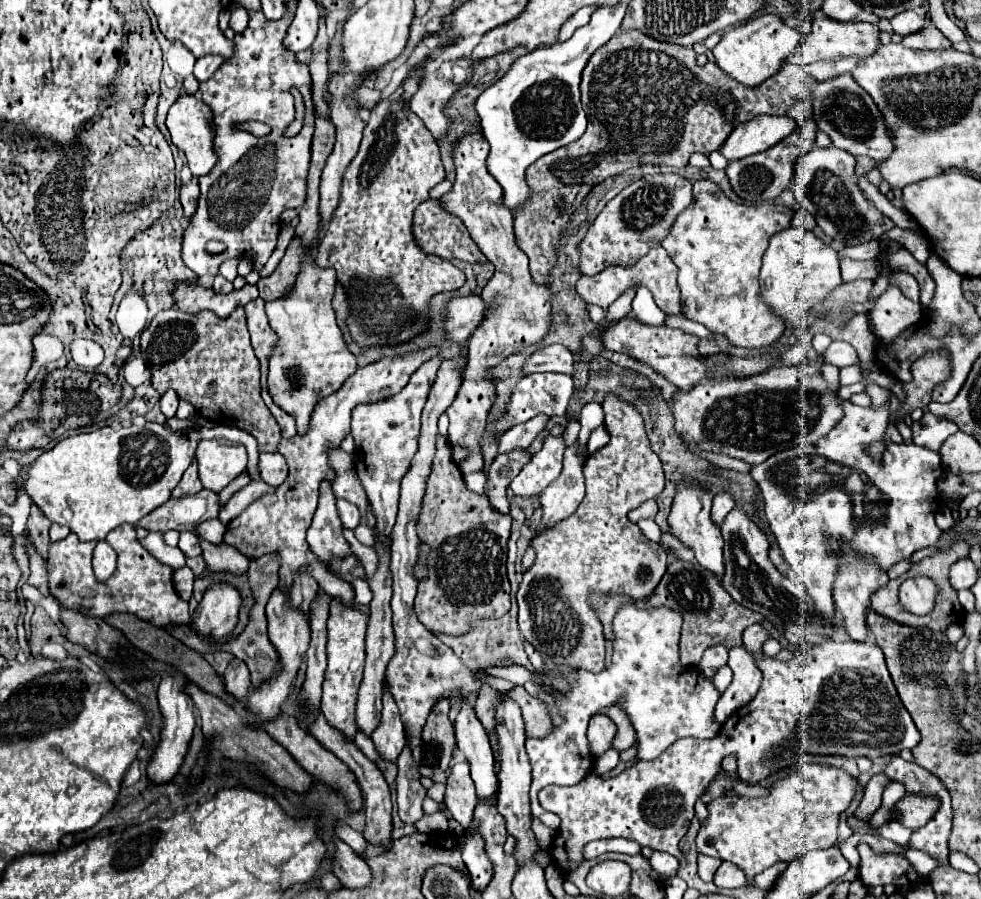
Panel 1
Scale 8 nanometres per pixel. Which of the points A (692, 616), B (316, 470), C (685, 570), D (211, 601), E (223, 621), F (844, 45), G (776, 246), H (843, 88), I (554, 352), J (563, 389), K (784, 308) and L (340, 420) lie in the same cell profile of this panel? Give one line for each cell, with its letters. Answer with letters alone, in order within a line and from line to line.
A C
B L
D E
F
G K
H
I
J

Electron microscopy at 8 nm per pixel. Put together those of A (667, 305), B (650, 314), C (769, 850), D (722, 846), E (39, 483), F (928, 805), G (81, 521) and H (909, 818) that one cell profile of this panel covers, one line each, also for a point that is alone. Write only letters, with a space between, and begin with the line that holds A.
A
B
C D
E G
F H

